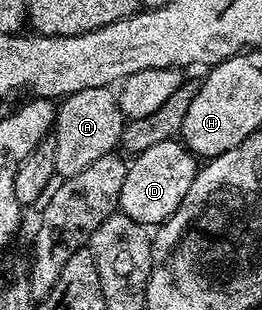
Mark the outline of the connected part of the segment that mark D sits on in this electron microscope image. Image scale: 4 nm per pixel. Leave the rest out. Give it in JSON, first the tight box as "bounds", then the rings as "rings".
{"bounds":[119,140,198,228],"rings":[[[162,140],[162,144],[146,148],[146,152],[131,159],[126,172],[126,184],[122,184],[119,213],[149,228],[159,226],[173,214],[178,204],[182,204],[186,192],[190,192],[190,184],[194,184],[197,169],[198,159],[183,141]]]}

